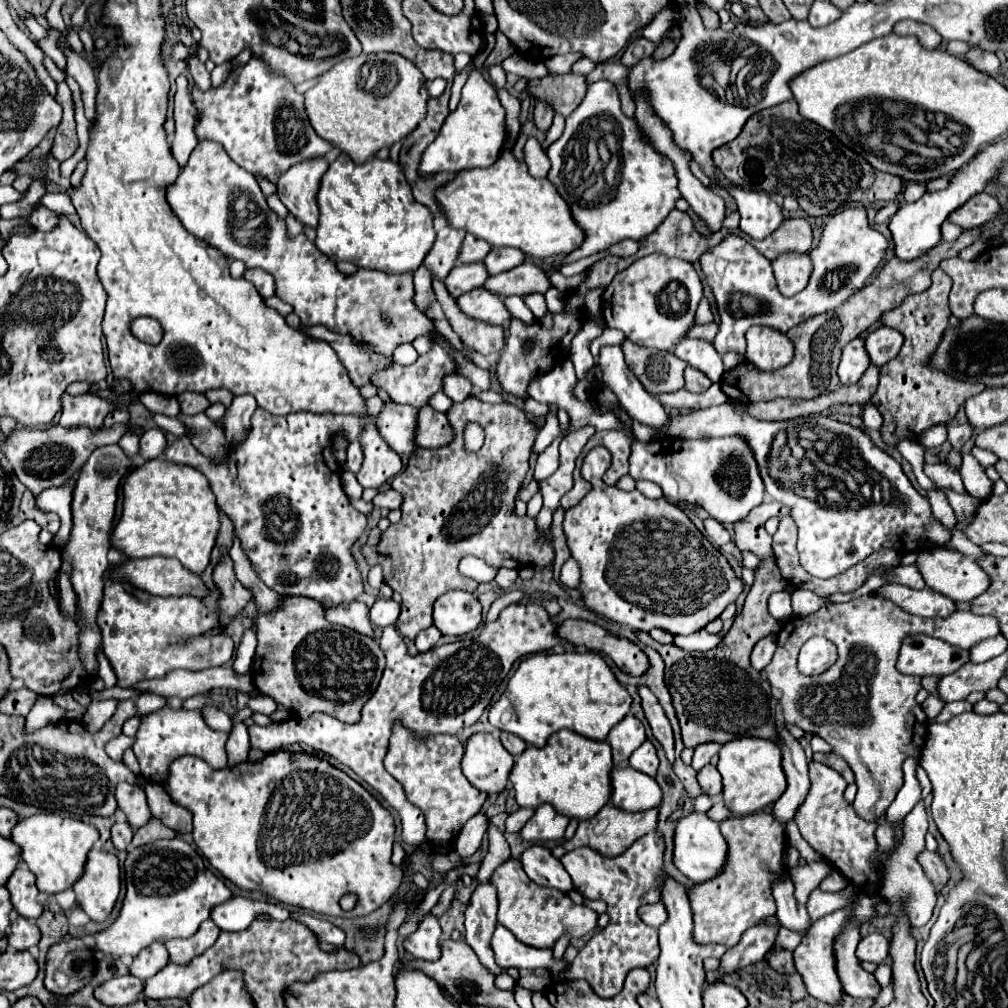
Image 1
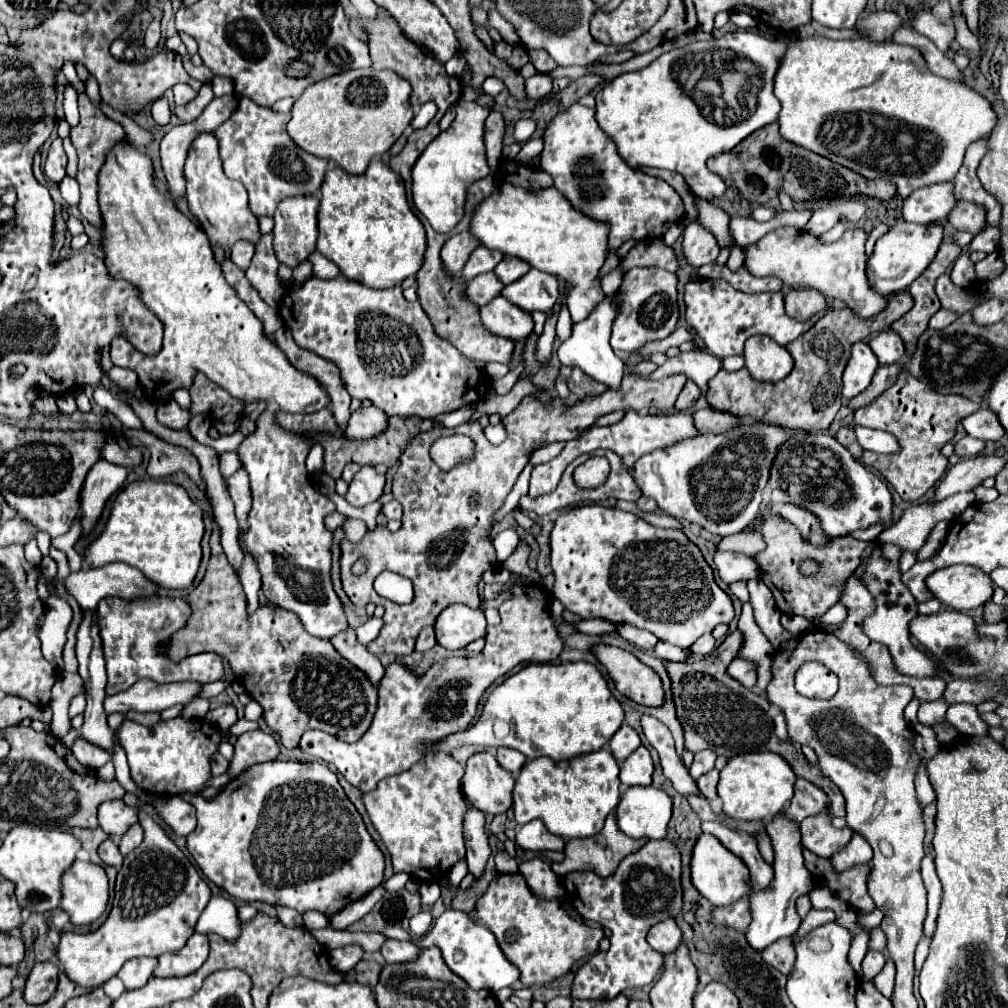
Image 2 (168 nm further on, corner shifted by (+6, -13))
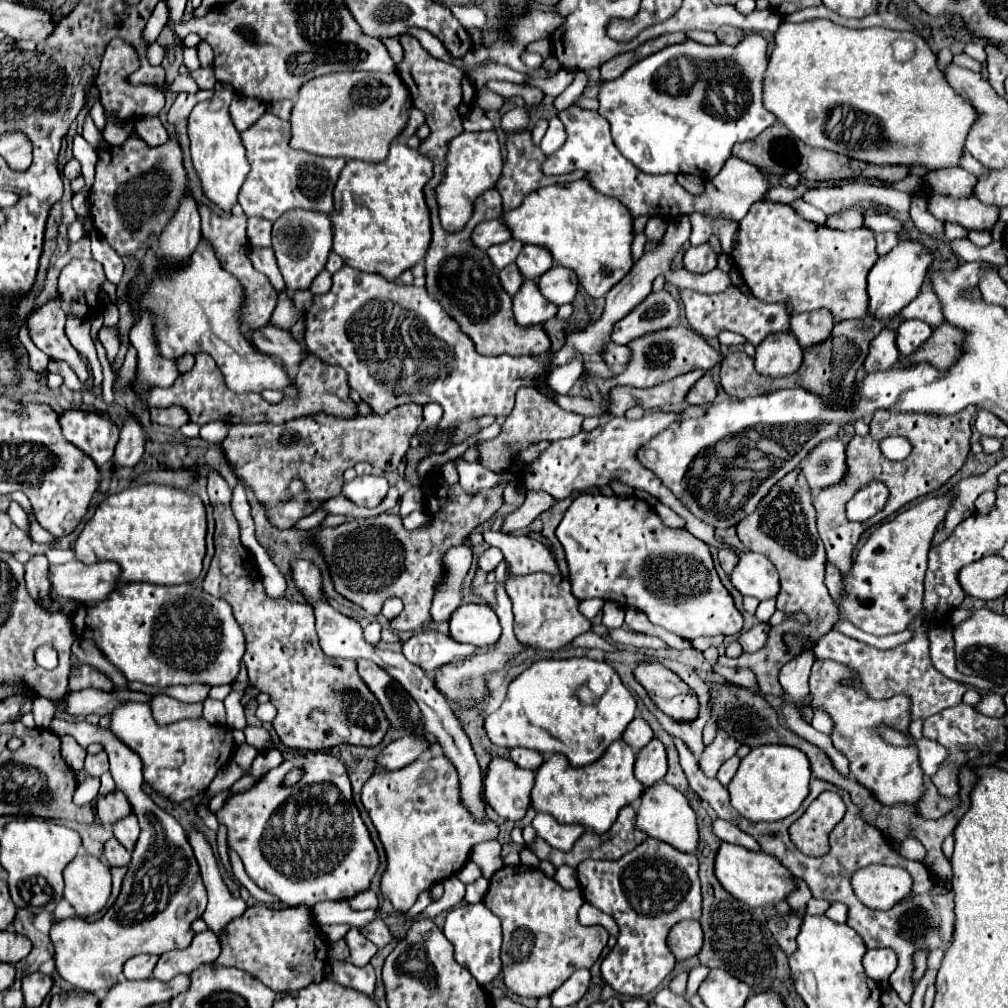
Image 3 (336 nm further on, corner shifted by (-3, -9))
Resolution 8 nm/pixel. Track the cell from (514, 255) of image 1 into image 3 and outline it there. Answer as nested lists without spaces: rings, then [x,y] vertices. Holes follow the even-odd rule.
[[[527,244],[527,246],[523,246],[523,250],[517,258],[517,266],[519,266],[523,278],[537,280],[539,276],[543,276],[553,266],[553,256],[543,246]]]

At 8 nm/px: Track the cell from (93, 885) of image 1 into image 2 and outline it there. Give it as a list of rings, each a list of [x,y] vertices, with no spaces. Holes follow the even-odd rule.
[[[76,860],[68,868],[68,872],[62,876],[62,902],[60,902],[60,906],[64,912],[68,912],[70,922],[74,926],[88,926],[88,924],[96,922],[104,914],[104,910],[108,906],[108,898],[110,898],[108,876],[106,876],[104,868],[98,864]]]

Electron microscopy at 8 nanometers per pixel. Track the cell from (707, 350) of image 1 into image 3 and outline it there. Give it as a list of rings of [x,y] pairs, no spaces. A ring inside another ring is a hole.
[[[671,326],[671,328],[665,328],[657,334],[645,334],[633,342],[629,342],[629,350],[631,350],[631,360],[629,364],[625,366],[623,372],[615,374],[613,378],[599,378],[599,376],[591,376],[587,372],[581,374],[581,380],[585,384],[593,382],[599,396],[601,396],[601,402],[603,404],[609,404],[611,398],[609,398],[609,392],[615,388],[615,386],[637,386],[637,388],[651,388],[655,384],[663,384],[663,382],[669,382],[673,380],[675,376],[679,374],[687,374],[691,370],[697,370],[697,368],[703,368],[703,370],[711,370],[715,364],[719,364],[723,360],[723,356],[711,348],[703,336],[695,334],[691,328],[685,328],[685,326]]]

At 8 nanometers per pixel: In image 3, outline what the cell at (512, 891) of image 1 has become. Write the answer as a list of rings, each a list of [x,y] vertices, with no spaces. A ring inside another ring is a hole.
[[[525,864],[503,866],[491,876],[483,904],[503,924],[501,978],[507,990],[535,1000],[551,996],[575,970],[591,968],[597,962],[609,934],[603,926],[579,924],[577,910],[583,902],[579,888],[567,892],[553,878]]]

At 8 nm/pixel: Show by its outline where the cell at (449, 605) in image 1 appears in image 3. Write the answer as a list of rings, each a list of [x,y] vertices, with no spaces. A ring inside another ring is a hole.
[[[487,604],[459,606],[449,620],[449,634],[457,642],[473,646],[495,644],[501,636],[501,624],[493,608]]]

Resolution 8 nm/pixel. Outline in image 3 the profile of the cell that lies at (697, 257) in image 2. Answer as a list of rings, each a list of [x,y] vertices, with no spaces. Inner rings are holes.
[[[703,244],[699,248],[689,248],[683,258],[683,268],[693,274],[705,274],[717,266],[717,256],[709,248],[709,244]]]

